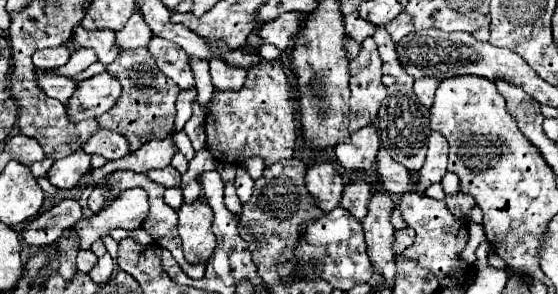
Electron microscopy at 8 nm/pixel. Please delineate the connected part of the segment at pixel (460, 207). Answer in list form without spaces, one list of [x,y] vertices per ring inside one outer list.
[[[456,193],[456,195],[446,195],[444,199],[446,207],[450,209],[450,213],[466,223],[470,223],[470,211],[474,209],[476,205],[476,199],[472,195],[466,195],[466,193]]]

